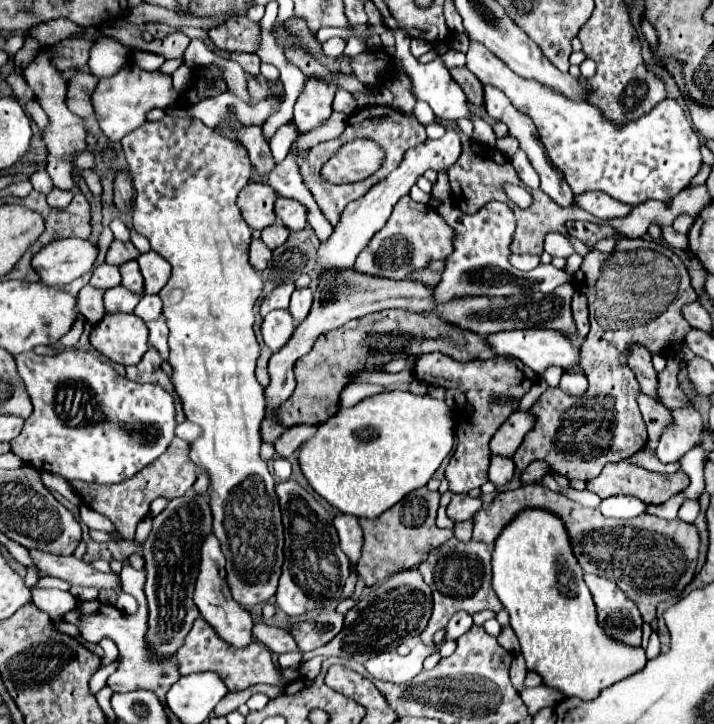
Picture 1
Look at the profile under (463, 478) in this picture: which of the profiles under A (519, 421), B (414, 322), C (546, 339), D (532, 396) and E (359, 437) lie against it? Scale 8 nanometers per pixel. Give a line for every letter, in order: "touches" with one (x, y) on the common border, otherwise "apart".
A: touches (496, 431)
B: touches (457, 358)
C: touches (521, 363)
D: touches (525, 393)
E: touches (453, 431)

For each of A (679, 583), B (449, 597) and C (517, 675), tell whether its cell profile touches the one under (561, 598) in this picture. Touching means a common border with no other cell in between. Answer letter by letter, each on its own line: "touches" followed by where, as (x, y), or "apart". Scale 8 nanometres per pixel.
A: touches (561, 521)
B: touches (492, 577)
C: touches (524, 661)

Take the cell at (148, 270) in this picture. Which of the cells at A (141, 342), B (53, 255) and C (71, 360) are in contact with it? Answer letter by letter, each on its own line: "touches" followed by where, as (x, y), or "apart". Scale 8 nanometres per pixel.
A: apart
B: apart
C: apart

